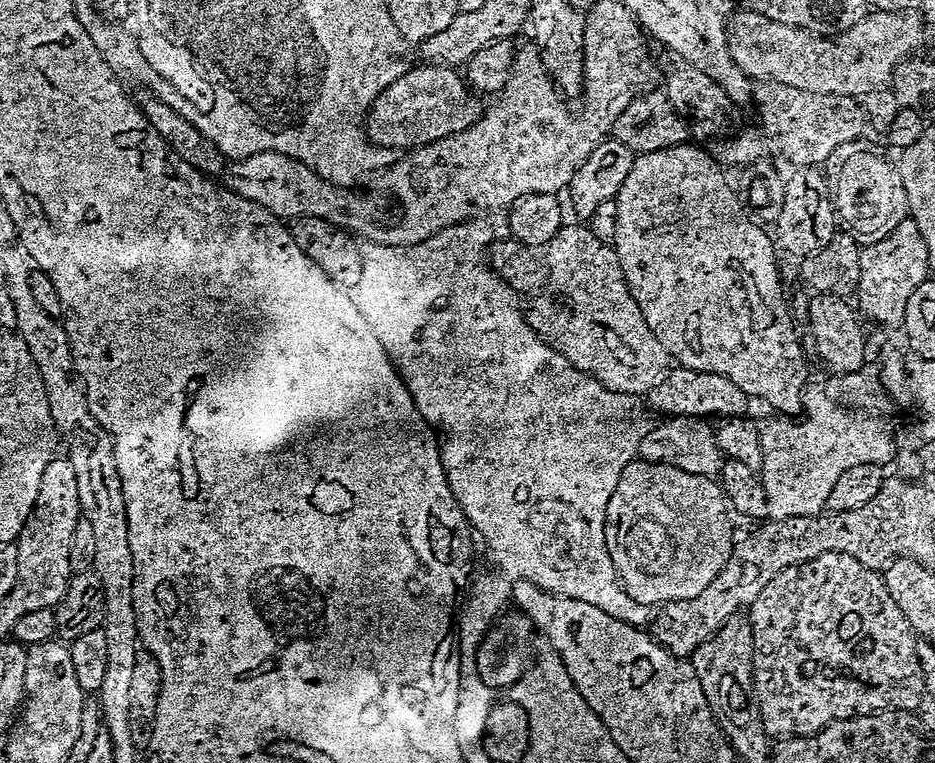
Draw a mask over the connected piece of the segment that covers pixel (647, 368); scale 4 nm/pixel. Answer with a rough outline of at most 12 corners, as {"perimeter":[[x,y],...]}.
{"perimeter":[[587,223],[544,245],[526,319],[609,392],[666,353],[615,247]]}

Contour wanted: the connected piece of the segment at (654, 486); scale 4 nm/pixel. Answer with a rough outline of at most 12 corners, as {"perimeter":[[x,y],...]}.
{"perimeter":[[633,459],[604,515],[620,587],[694,598],[724,565],[715,479]]}

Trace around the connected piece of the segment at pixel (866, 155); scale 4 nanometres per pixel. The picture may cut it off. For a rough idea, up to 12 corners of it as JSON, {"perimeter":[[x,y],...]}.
{"perimeter":[[861,138],[822,165],[861,246],[910,216],[899,167]]}

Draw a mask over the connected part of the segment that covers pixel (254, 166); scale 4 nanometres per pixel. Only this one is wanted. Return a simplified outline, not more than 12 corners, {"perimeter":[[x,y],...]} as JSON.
{"perimeter":[[517,51],[480,120],[355,190],[286,154],[229,163],[281,218],[410,246],[563,193],[600,143]]}

